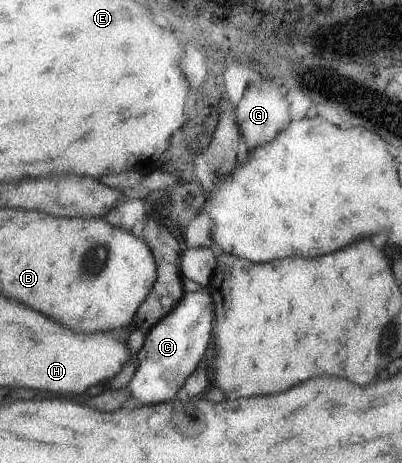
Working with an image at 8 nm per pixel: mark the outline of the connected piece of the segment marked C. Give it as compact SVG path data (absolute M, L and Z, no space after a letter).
M207 289L196 292L184 292L181 299L166 313L153 327L146 333L140 349L136 353L137 365L135 373L127 382L125 388L140 403L149 405L164 402L177 396L178 389L186 381L186 377L197 368L198 363L206 355L209 347L209 337L211 337L211 327L213 327L214 301L211 299Z

